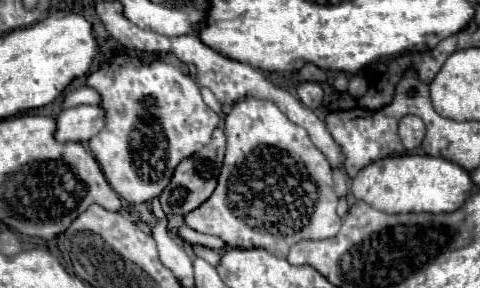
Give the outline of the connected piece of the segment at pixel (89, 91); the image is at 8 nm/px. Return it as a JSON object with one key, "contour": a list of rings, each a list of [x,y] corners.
{"contour":[[[78,88],[68,94],[68,108],[80,104],[98,104],[98,102],[100,102],[100,94],[94,88]]]}

